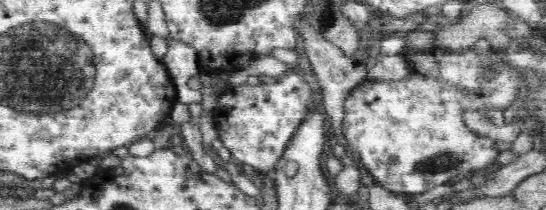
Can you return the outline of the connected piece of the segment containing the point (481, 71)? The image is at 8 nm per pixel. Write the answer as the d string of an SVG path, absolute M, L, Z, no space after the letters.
M430 48L422 54L412 54L405 58L408 62L407 75L402 80L379 81L366 80L355 85L343 102L343 124L346 146L349 152L360 154L364 170L374 181L393 193L418 194L430 191L439 185L450 185L474 174L474 170L488 170L496 164L500 150L496 150L496 140L476 136L470 128L464 126L464 112L488 114L488 110L504 110L517 99L516 92L522 86L518 72L510 66L500 66L498 70L488 70L492 64L494 52L478 56L474 50L445 50Z

